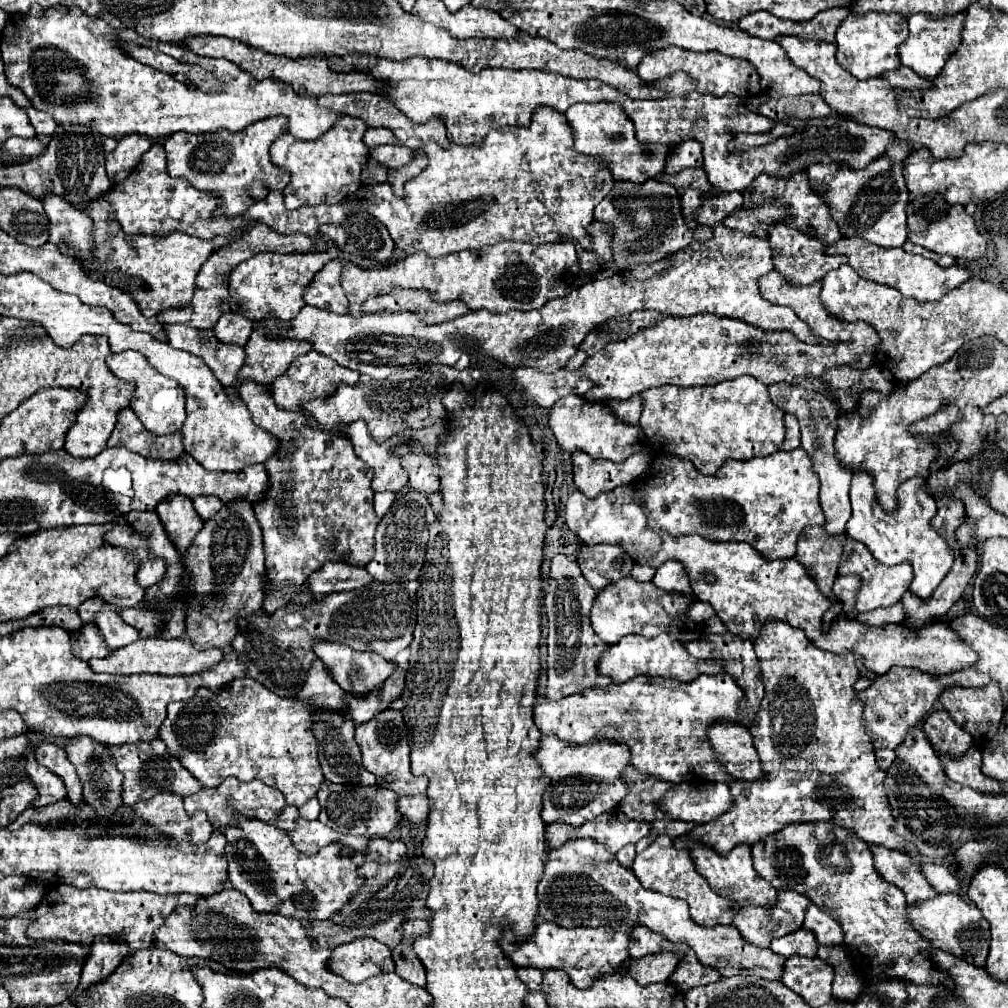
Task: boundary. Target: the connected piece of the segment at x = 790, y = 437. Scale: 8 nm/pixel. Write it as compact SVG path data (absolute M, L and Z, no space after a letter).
M785 414L784 416L786 434L781 444L781 450L793 450L801 446L800 441L800 426L798 420L792 414Z

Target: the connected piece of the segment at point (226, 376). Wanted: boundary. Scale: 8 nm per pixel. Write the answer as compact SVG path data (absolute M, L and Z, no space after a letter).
M163 324L163 330L167 334L167 342L173 348L201 356L223 386L233 386L237 382L239 370L243 368L245 362L243 348L239 348L237 344L219 342L211 328L195 330L189 326Z

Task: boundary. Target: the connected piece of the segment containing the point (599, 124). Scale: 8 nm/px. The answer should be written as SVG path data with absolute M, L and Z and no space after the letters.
M575 104L565 112L567 124L573 130L573 146L579 154L587 156L599 156L599 154L615 154L615 160L609 160L605 166L613 174L615 180L631 180L631 182L643 182L647 178L657 176L665 168L665 160L669 154L669 148L657 146L657 144L639 144L635 140L635 128L633 122L627 118L627 114L617 104Z

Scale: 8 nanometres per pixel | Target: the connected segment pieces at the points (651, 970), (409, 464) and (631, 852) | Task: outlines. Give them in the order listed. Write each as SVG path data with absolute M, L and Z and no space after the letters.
M663 952L663 954L651 954L645 958L629 958L631 966L623 966L625 974L631 974L641 986L665 982L671 972L675 970L677 962L681 960L679 954Z
M407 444L399 448L399 456L403 456L403 468L409 474L409 486L423 494L433 494L439 490L439 470L429 456L419 456L419 452L411 452Z
M629 844L629 846L625 846L625 848L621 848L621 850L617 852L617 860L619 860L625 868L631 868L633 858L635 858L635 846L633 846L633 844Z

